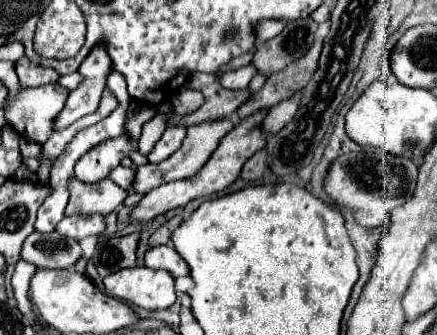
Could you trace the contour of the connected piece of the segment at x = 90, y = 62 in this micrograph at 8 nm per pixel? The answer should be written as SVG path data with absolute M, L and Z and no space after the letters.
M95 46L95 50L89 52L77 70L83 76L83 81L69 92L63 114L59 114L55 122L55 130L63 130L81 116L97 110L110 70L111 60L107 58L107 50L103 50L103 46Z

